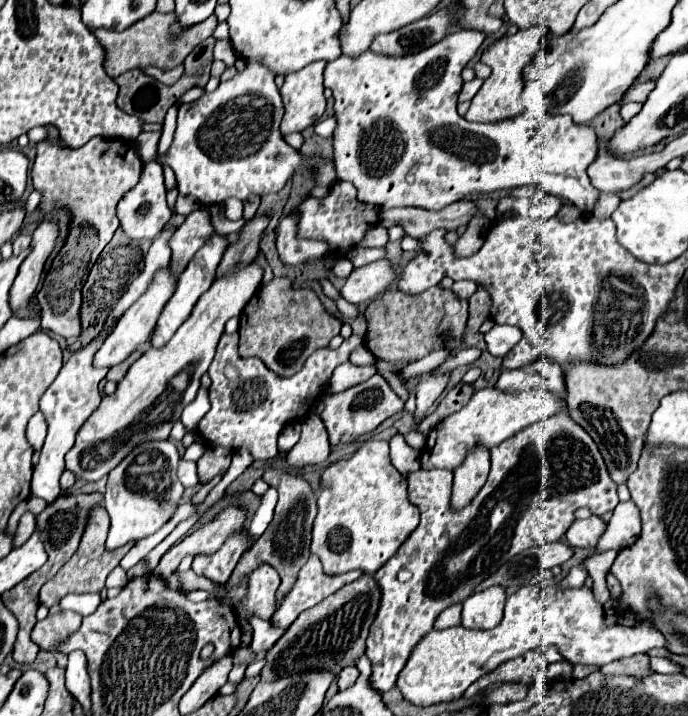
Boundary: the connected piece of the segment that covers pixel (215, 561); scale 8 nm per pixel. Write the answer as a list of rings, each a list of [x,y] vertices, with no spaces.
[[[248,532],[236,534],[236,536],[228,538],[226,544],[212,556],[204,556],[204,554],[196,556],[192,562],[192,570],[198,576],[206,576],[218,584],[224,584],[230,578],[232,570],[236,568],[236,564],[246,548],[248,548]]]

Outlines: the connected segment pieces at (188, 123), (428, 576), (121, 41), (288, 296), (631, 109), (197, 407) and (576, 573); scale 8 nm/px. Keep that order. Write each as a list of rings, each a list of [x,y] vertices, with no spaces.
[[[250,60],[246,70],[238,72],[228,82],[220,82],[220,86],[214,92],[204,94],[198,102],[178,106],[178,126],[174,132],[172,146],[168,148],[168,154],[158,154],[156,160],[158,164],[170,166],[176,172],[178,192],[196,198],[200,204],[220,204],[228,198],[246,200],[254,194],[264,196],[278,192],[304,166],[314,174],[314,182],[318,186],[328,188],[336,180],[334,160],[328,160],[320,154],[304,156],[304,152],[286,144],[278,128],[282,114],[284,114],[284,106],[280,92],[274,84],[274,74],[262,64]]]
[[[566,402],[564,408],[560,408],[560,414],[524,428],[500,446],[492,448],[490,454],[492,466],[484,488],[478,492],[476,500],[456,514],[448,508],[452,492],[452,474],[448,470],[420,468],[406,476],[410,502],[420,510],[420,524],[398,548],[398,552],[372,576],[380,588],[380,608],[366,640],[366,656],[372,662],[370,682],[378,692],[386,692],[396,684],[404,662],[412,654],[412,648],[416,648],[416,644],[434,628],[436,616],[444,608],[464,602],[478,588],[478,584],[492,576],[504,562],[514,558],[518,554],[518,546],[524,548],[524,536],[528,548],[554,542],[562,538],[574,522],[576,508],[588,506],[596,516],[604,516],[618,504],[616,484],[612,484],[612,478],[608,476],[596,442],[568,416]]]
[[[154,12],[152,16],[146,16],[144,20],[132,24],[132,28],[124,30],[124,32],[106,32],[106,30],[96,30],[96,38],[98,42],[104,46],[108,60],[106,60],[106,72],[110,76],[120,76],[126,70],[132,68],[160,68],[160,70],[170,70],[174,66],[178,66],[180,62],[184,62],[184,58],[194,50],[194,46],[198,46],[202,40],[206,40],[208,36],[214,34],[218,20],[216,14],[212,14],[208,20],[204,20],[202,24],[194,24],[192,28],[184,28],[184,32],[180,32],[180,36],[172,36],[170,28],[176,22],[176,14],[168,12],[168,14],[160,14]]]
[[[274,278],[256,290],[240,316],[240,356],[260,356],[270,370],[288,376],[336,334],[340,334],[340,320],[324,310],[310,288],[294,290],[288,278]]]
[[[637,102],[623,103],[621,106],[620,114],[624,122],[628,122],[633,118],[642,108],[642,104]]]
[[[202,378],[200,380],[200,390],[198,396],[184,408],[182,414],[182,422],[186,424],[186,430],[194,430],[196,432],[196,424],[198,420],[210,410],[210,402],[208,402],[208,388],[202,388]]]
[[[572,568],[572,570],[568,572],[568,576],[566,576],[568,588],[580,588],[580,586],[584,586],[584,580],[586,580],[584,568]]]

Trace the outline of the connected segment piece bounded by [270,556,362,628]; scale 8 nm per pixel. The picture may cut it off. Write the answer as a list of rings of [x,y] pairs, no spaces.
[[[310,556],[310,560],[302,566],[298,574],[298,580],[290,588],[290,592],[286,592],[278,610],[270,618],[272,626],[288,628],[300,612],[320,604],[326,596],[334,594],[344,584],[358,580],[360,576],[362,576],[360,570],[352,570],[348,574],[338,574],[338,576],[324,576],[318,556]]]

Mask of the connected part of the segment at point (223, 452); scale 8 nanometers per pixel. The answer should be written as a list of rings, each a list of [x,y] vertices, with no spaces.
[[[220,446],[208,448],[204,452],[204,456],[198,460],[200,480],[202,482],[210,482],[214,476],[226,472],[228,466],[230,466],[230,458],[232,458],[230,448],[220,448]]]

